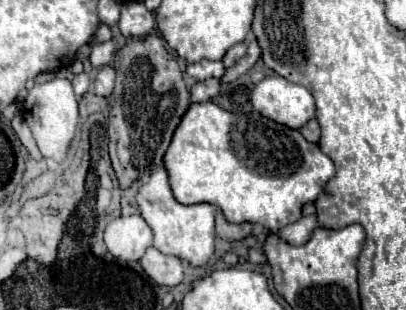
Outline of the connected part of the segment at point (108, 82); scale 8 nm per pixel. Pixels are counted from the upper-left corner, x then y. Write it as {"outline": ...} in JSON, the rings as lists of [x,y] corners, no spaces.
{"outline":[[[106,65],[98,71],[96,81],[94,81],[94,93],[100,97],[110,97],[112,89],[114,89],[114,79],[116,79],[116,71],[112,65]]]}

